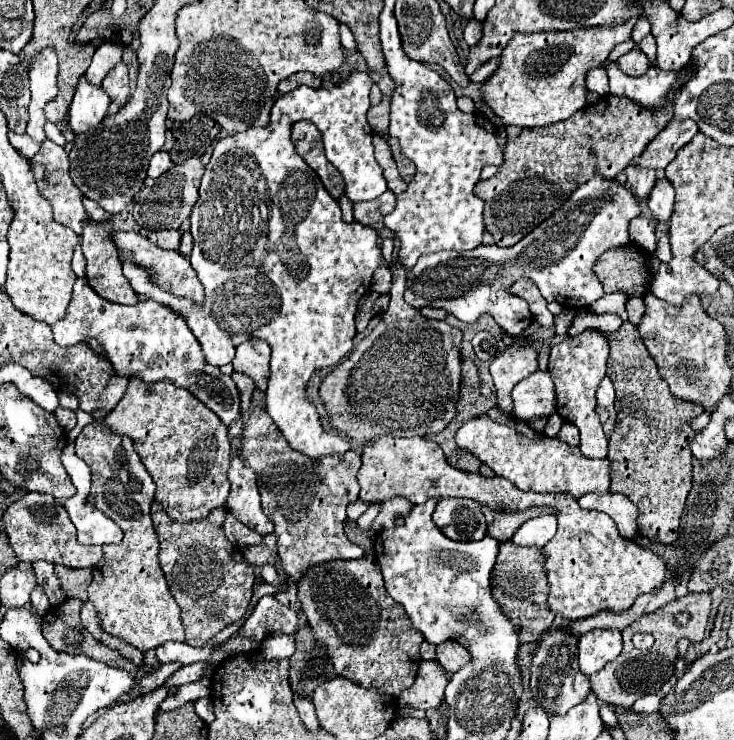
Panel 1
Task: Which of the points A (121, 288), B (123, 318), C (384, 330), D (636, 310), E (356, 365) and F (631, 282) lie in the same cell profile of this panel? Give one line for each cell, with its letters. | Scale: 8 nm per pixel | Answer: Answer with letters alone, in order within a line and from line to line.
A
B
C E
D
F

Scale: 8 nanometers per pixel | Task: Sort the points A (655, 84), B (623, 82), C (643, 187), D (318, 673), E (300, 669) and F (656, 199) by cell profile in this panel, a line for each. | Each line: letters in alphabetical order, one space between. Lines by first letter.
A B
C
D E
F

